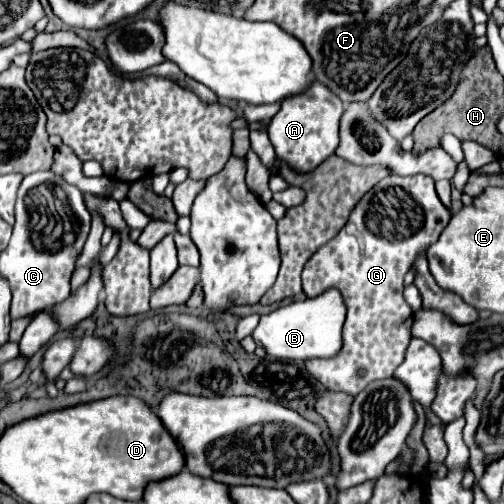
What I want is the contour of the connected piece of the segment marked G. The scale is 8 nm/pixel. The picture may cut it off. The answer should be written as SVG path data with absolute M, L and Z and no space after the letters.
M390 174L384 180L380 180L370 192L366 192L366 196L354 206L342 232L328 244L324 244L318 252L314 252L312 258L306 262L302 272L302 288L306 296L318 296L326 288L334 286L340 290L348 308L342 334L344 346L340 354L326 360L306 362L306 370L328 390L356 396L370 382L392 376L394 370L404 362L406 348L412 340L412 308L404 300L404 276L412 268L412 260L418 254L426 252L426 248L430 248L438 240L448 220L450 212L438 200L434 180L430 176L414 174L402 178Z

